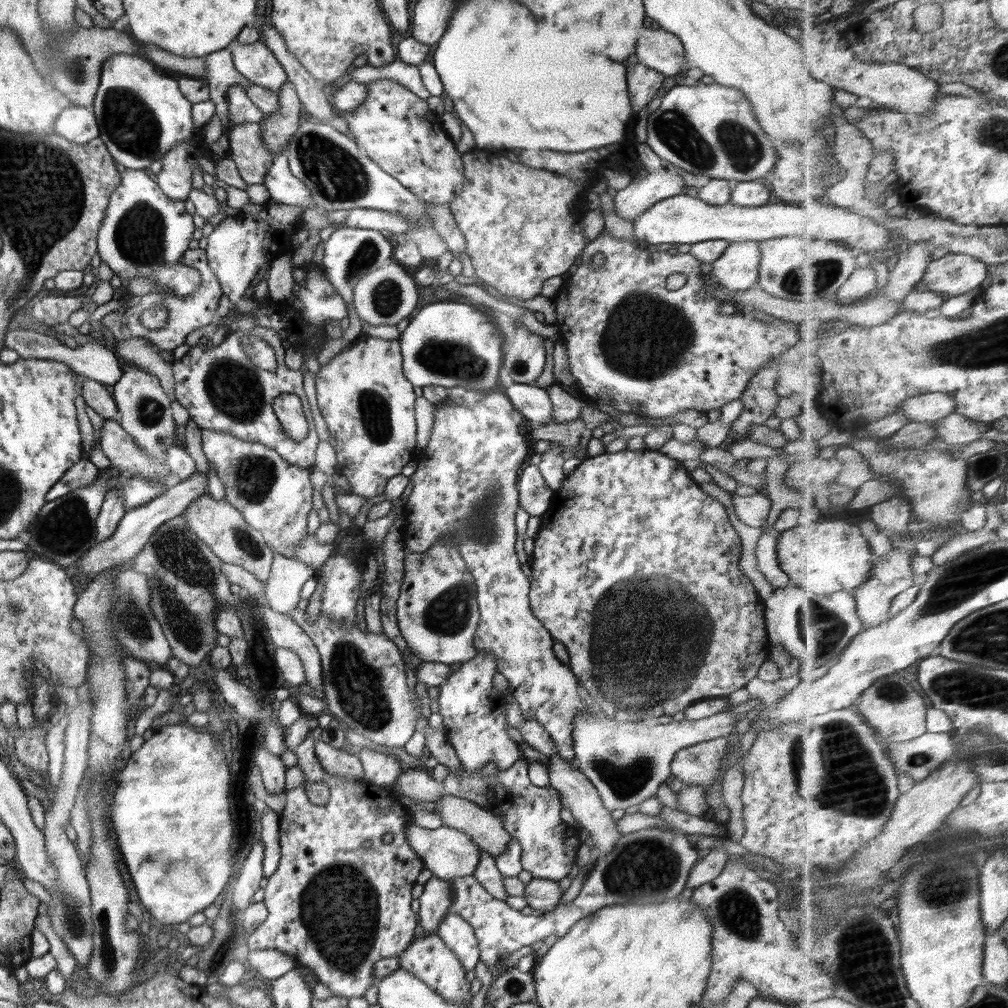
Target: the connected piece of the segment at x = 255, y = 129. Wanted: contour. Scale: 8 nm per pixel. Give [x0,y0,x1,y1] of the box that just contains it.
[228,123,273,184]

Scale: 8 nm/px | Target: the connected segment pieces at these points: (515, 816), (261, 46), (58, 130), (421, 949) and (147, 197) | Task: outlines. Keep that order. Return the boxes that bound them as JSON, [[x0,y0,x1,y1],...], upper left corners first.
[[443,759,581,881],[231,41,288,94],[54,106,100,144],[400,934,472,1006],[97,166,201,299]]

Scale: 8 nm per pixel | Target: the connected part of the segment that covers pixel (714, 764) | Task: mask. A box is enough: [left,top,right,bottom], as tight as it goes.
[671,737,729,792]

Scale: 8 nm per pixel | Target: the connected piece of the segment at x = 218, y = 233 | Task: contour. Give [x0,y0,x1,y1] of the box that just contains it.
[206,201,304,303]

